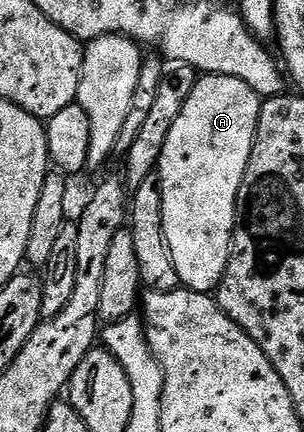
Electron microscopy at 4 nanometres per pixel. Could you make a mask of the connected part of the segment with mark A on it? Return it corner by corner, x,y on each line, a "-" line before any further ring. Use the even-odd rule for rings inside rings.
203,74
198,80
196,89
188,97
184,109
180,109
180,117
176,117
176,125
172,125
172,133
168,133
168,141
164,141
164,153
158,159
157,177
162,185
162,200
164,201
164,237
168,241
168,249
172,249
172,261
176,265
176,273
180,273
182,287
187,291
213,292
224,277
226,266
230,260
230,244
234,238
234,210
238,204
240,181
244,181
244,173
248,169
248,161
252,153
254,138
258,132
258,118
262,108
262,99
244,81
236,77

